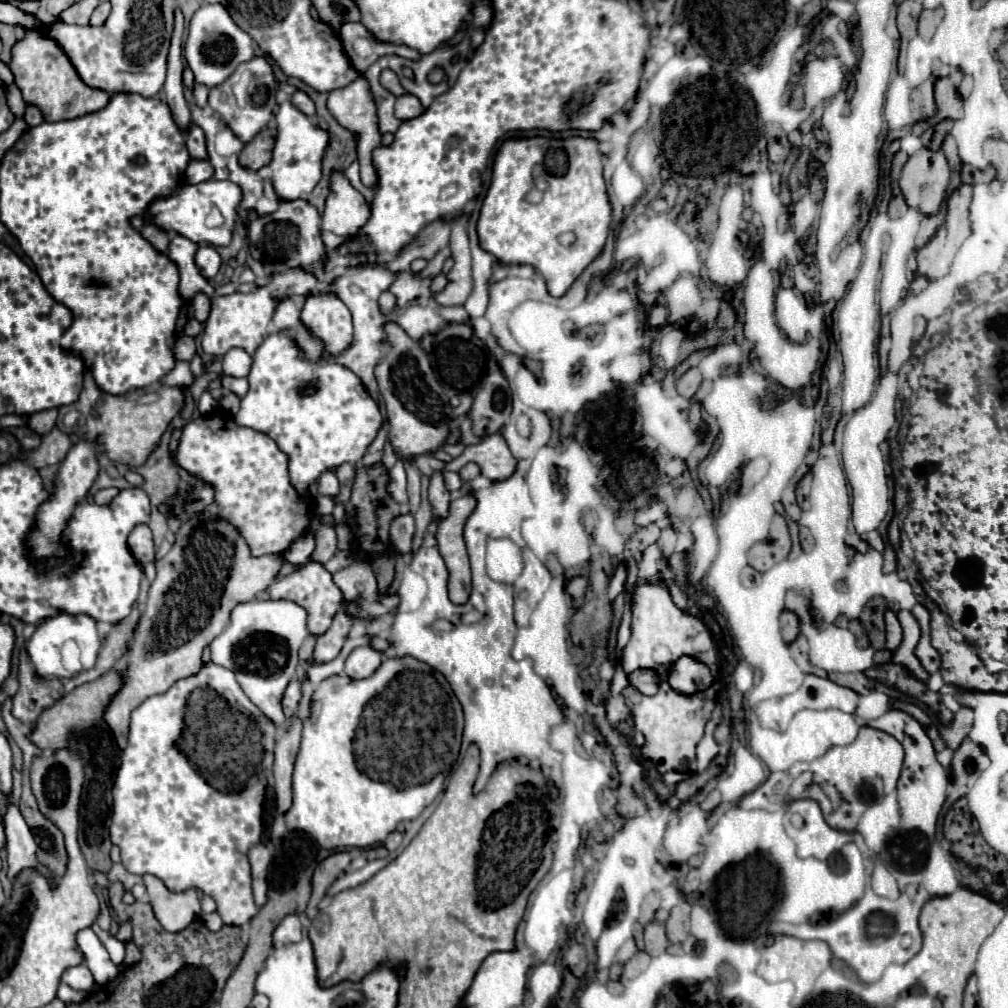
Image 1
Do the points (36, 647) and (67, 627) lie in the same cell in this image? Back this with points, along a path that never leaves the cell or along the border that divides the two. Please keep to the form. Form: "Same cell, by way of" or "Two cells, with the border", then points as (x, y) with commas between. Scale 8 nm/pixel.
Same cell, by way of (52, 634)

